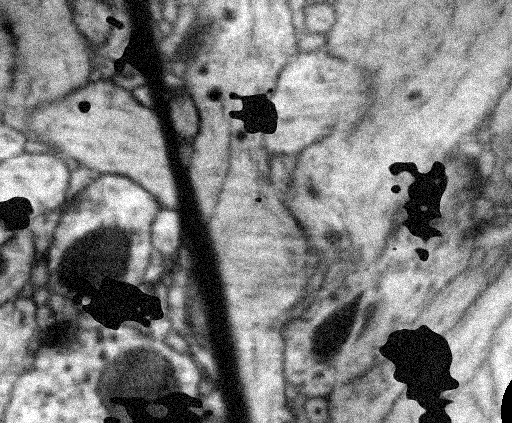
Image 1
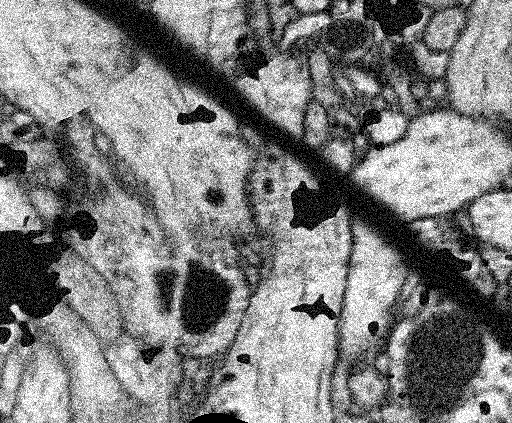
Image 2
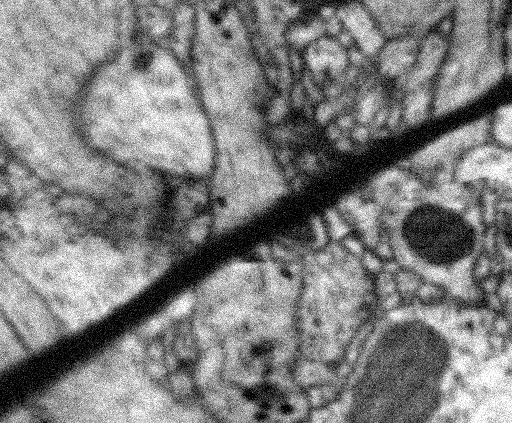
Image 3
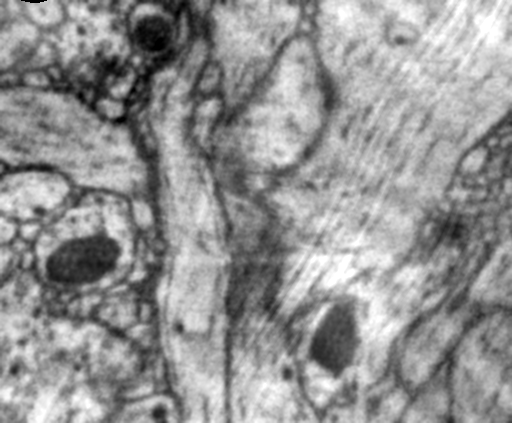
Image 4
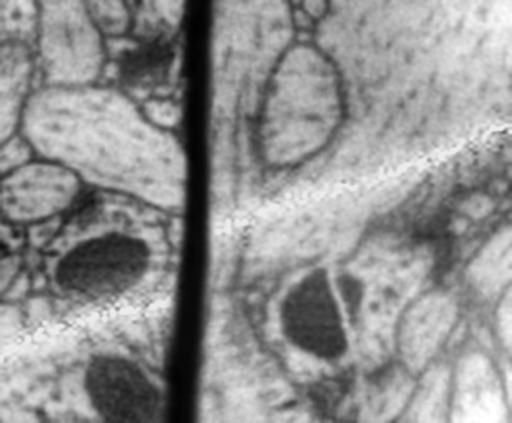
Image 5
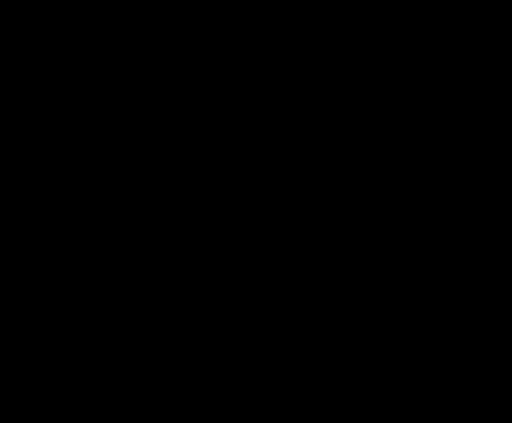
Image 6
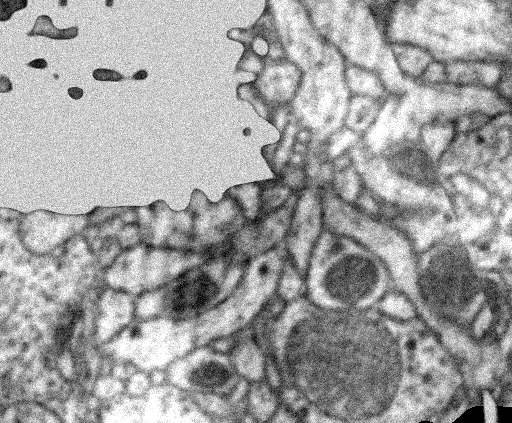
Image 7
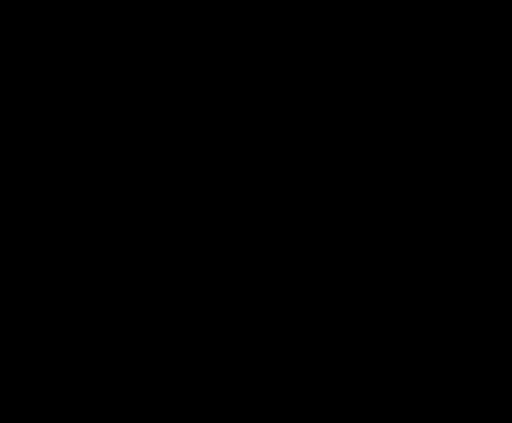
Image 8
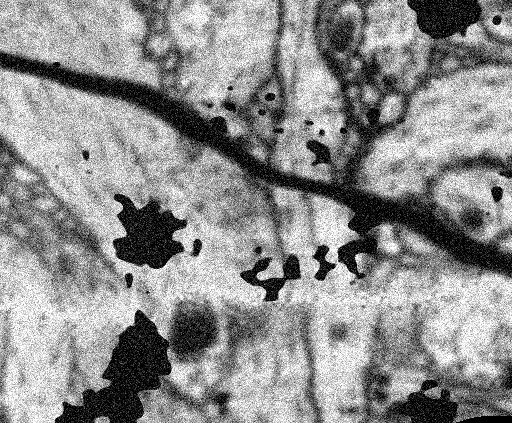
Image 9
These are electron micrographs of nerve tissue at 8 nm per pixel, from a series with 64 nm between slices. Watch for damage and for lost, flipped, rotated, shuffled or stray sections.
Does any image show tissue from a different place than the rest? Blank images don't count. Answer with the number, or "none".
7

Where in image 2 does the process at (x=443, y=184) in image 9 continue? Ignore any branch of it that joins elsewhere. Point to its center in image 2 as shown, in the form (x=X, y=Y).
(x=505, y=219)

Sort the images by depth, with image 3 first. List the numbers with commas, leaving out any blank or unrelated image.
3, 1, 2, 5, 4, 9

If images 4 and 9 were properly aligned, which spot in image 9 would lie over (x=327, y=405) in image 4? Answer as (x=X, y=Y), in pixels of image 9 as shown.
(x=188, y=391)

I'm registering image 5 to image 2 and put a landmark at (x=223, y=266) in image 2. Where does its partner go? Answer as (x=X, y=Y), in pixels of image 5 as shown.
(x=289, y=280)

